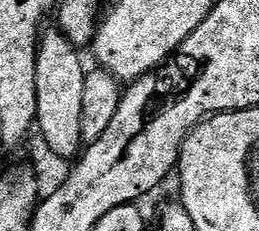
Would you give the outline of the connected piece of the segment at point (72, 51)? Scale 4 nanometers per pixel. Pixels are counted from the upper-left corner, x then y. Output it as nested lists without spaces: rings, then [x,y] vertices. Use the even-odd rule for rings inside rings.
[[[51,27],[39,38],[39,50],[37,51],[37,133],[43,136],[47,149],[56,153],[59,157],[71,157],[75,159],[80,156],[84,148],[83,136],[81,135],[81,107],[85,103],[85,79],[88,70],[83,69],[83,61],[79,58],[80,50],[73,44],[58,28]]]

